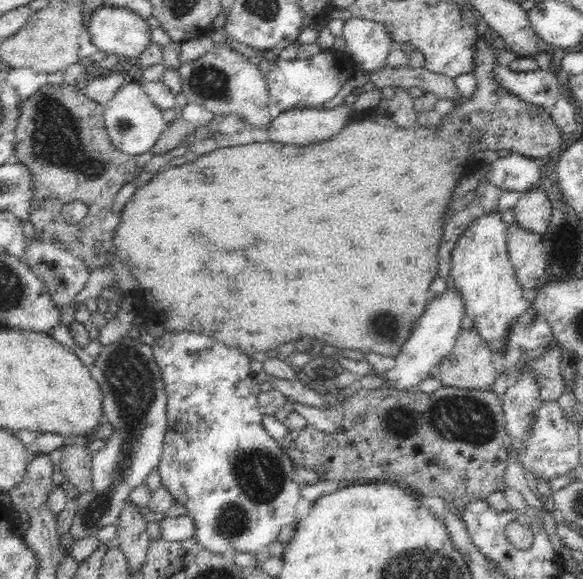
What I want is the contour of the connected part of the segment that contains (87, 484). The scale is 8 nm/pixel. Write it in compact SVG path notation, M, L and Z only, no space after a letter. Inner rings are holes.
M62 445L48 458L55 468L63 473L79 494L87 492L92 487L92 460L93 454L87 447L76 445Z

